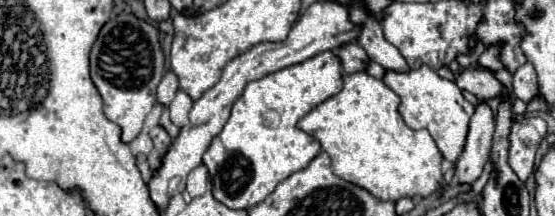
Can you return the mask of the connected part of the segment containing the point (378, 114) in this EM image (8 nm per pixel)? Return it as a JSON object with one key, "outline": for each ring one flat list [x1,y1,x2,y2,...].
{"outline":[[367,72,343,74,343,90,297,122,297,128,319,140,329,154,333,172,345,182,357,184,379,200,431,196,441,178,443,156,427,130,411,130,397,112,399,96,379,78]]}

